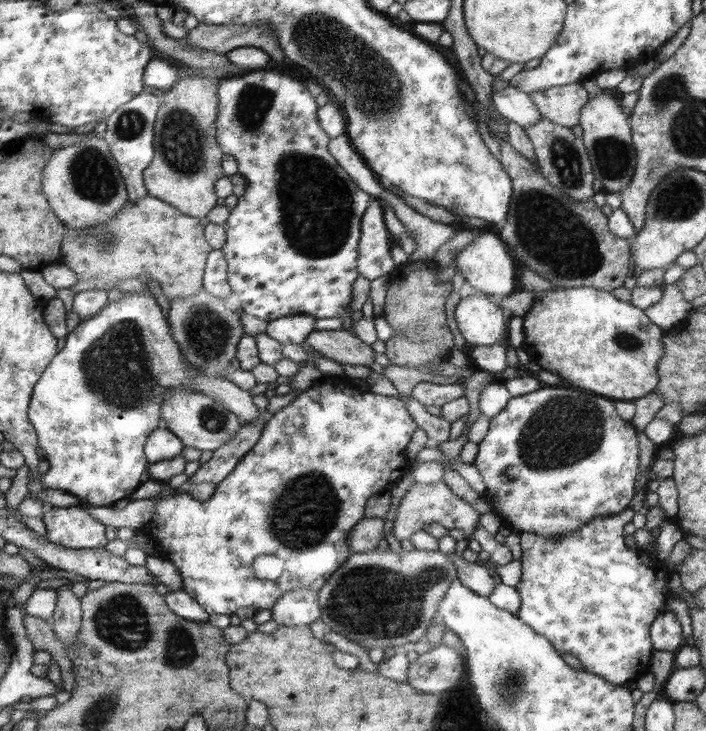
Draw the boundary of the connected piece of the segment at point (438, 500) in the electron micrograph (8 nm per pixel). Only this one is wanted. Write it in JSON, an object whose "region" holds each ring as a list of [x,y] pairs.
{"region":[[[442,480],[427,485],[414,482],[409,489],[405,491],[405,495],[403,495],[397,507],[397,513],[393,521],[392,534],[395,540],[400,543],[403,542],[403,540],[410,540],[410,536],[413,532],[422,529],[423,525],[436,522],[442,524],[447,531],[450,528],[463,530],[465,538],[469,540],[479,515],[480,514],[477,513],[471,505],[467,504],[456,495],[453,495],[449,487],[447,487]]]}

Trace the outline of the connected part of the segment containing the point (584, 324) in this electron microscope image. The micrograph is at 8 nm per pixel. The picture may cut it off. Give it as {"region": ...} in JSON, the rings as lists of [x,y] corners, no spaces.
{"region":[[[590,286],[551,289],[537,293],[530,309],[522,316],[523,342],[521,348],[531,363],[559,378],[571,380],[571,384],[603,398],[614,401],[634,401],[650,394],[656,388],[656,366],[662,353],[663,331],[656,323],[649,322],[640,308],[629,302],[621,302],[609,291],[595,290]]]}

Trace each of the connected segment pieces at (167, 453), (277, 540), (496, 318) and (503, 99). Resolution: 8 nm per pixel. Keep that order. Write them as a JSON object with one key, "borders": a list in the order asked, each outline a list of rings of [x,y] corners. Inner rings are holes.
{"borders":[[[[164,426],[157,427],[147,438],[144,444],[144,455],[148,461],[153,464],[160,460],[171,460],[181,455],[184,443],[180,441]]],[[[324,376],[318,385],[312,386],[307,390],[301,391],[296,397],[265,421],[263,430],[257,442],[239,459],[235,468],[221,481],[215,485],[213,493],[207,500],[199,501],[193,499],[189,492],[175,493],[173,488],[165,485],[159,494],[149,499],[155,499],[154,511],[150,520],[142,530],[152,538],[156,544],[157,556],[167,559],[179,572],[182,581],[182,591],[191,595],[197,603],[207,613],[229,615],[231,613],[251,613],[257,610],[271,610],[276,602],[293,588],[305,588],[305,590],[319,591],[321,586],[337,571],[339,566],[344,565],[349,551],[347,534],[352,530],[352,526],[361,520],[365,502],[373,492],[381,492],[385,486],[393,484],[399,476],[403,476],[403,466],[405,466],[405,446],[415,430],[415,422],[406,411],[403,400],[397,397],[381,396],[369,391],[358,391],[344,376]],[[262,554],[273,554],[283,562],[283,572],[277,580],[265,582],[257,580],[253,576],[253,559]]],[[[476,293],[460,298],[453,310],[455,328],[464,338],[466,348],[476,346],[487,346],[505,340],[505,318],[501,307],[494,303],[489,296]]],[[[517,87],[501,88],[493,92],[490,99],[496,112],[503,119],[515,122],[522,129],[537,124],[537,120],[541,118],[530,95],[519,91]]]]}

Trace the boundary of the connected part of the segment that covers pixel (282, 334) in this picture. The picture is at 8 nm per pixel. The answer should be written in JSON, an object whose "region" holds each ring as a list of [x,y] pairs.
{"region":[[[290,314],[279,317],[267,323],[264,333],[276,340],[281,346],[284,344],[301,344],[304,336],[311,333],[316,318],[308,314]]]}

